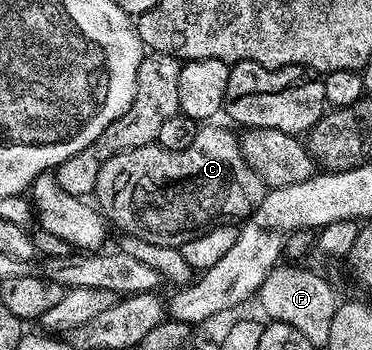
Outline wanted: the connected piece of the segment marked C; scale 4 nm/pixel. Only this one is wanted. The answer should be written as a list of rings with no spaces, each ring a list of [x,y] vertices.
[[[203,126],[198,129],[193,138],[193,142],[189,146],[185,146],[185,150],[165,150],[160,148],[158,143],[149,146],[141,146],[137,150],[129,150],[117,154],[113,158],[109,158],[109,162],[105,162],[105,166],[101,166],[101,174],[97,174],[97,186],[95,187],[93,196],[97,201],[97,208],[110,223],[115,223],[120,228],[120,233],[130,234],[137,237],[138,240],[145,242],[153,242],[157,246],[169,246],[170,248],[181,247],[185,242],[189,242],[193,238],[197,238],[200,230],[206,229],[208,226],[214,226],[220,222],[242,222],[251,215],[253,210],[257,210],[257,206],[263,201],[269,189],[264,184],[256,172],[245,162],[243,152],[239,149],[239,143],[236,137],[231,137],[223,128],[207,128],[211,126]]]

